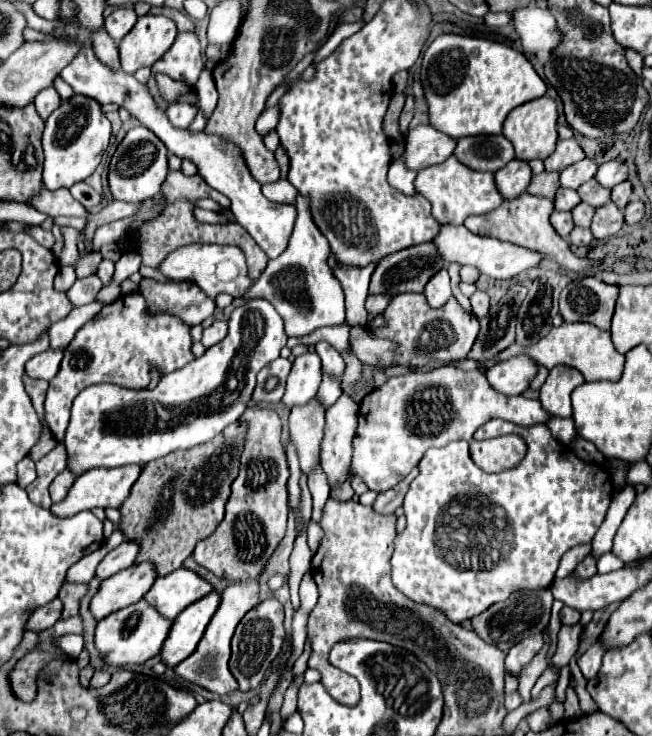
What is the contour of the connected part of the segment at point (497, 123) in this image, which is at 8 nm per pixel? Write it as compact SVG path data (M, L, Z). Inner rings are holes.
M444 33L430 43L430 47L422 57L420 79L422 79L426 103L430 107L428 111L430 125L434 129L440 129L442 133L448 133L454 139L468 135L500 135L502 123L514 107L546 93L546 83L522 53L490 39L468 37L458 33Z

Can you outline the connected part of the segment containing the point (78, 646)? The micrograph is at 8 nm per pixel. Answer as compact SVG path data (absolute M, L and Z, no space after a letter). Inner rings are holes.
M64 635L56 641L56 645L64 649L64 653L68 653L72 659L76 659L82 651L82 635Z

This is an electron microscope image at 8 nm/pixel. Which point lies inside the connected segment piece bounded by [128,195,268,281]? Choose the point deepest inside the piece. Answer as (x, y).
(176, 226)

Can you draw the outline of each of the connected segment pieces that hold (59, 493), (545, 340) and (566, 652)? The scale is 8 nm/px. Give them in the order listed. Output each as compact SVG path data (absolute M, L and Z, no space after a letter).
M64 469L52 483L50 483L50 497L52 497L52 501L56 503L56 501L62 501L64 499L64 495L68 493L68 489L72 487L72 483L74 483L74 475L68 471L68 469Z
M562 323L560 327L552 327L550 333L548 333L546 337L542 337L536 345L520 347L518 343L514 343L514 345L510 345L508 349L504 349L502 353L496 355L494 359L485 361L484 363L478 363L477 361L468 358L454 363L430 361L430 363L422 369L409 370L414 372L426 372L446 365L456 366L466 371L479 369L480 367L488 370L490 367L496 365L496 363L500 363L504 361L504 359L510 359L510 357L514 357L514 355L528 355L528 357L532 357L534 361L538 361L540 365L544 365L546 369L552 369L552 367L556 367L556 365L576 367L576 369L584 375L586 381L596 381L596 379L616 381L616 379L620 379L620 375L622 375L622 367L624 367L624 355L620 355L620 353L614 349L608 331L602 331L602 329L598 329L596 325L590 325L590 323Z
M576 623L576 625L562 625L560 633L558 633L558 649L556 649L556 655L552 657L552 663L556 667L566 667L572 659L572 655L576 653L578 649L578 637L582 633L582 625Z

